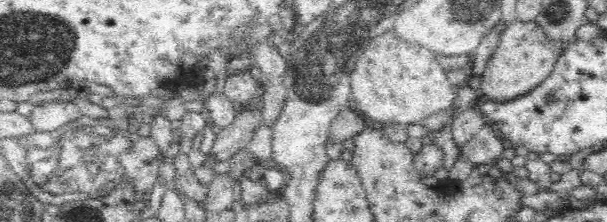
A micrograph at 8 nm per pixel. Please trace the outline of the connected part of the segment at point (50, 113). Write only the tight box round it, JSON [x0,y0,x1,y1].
[29,100,81,131]

